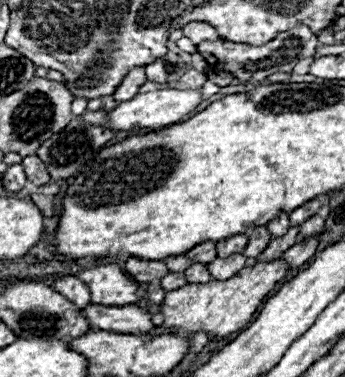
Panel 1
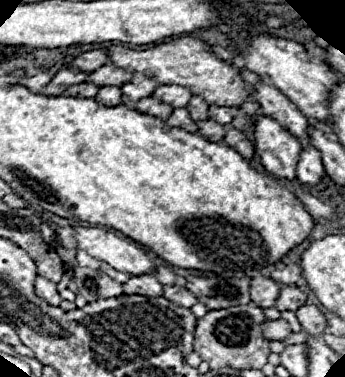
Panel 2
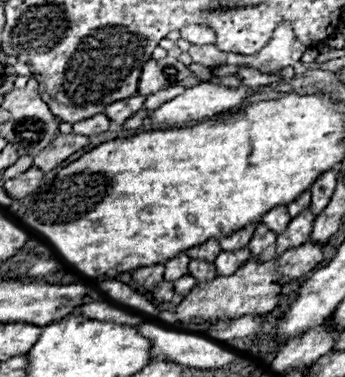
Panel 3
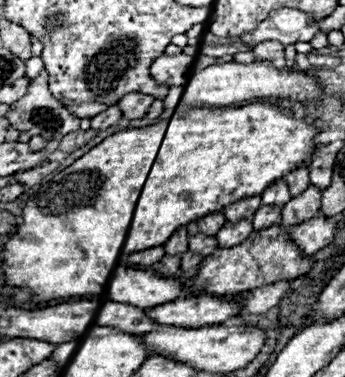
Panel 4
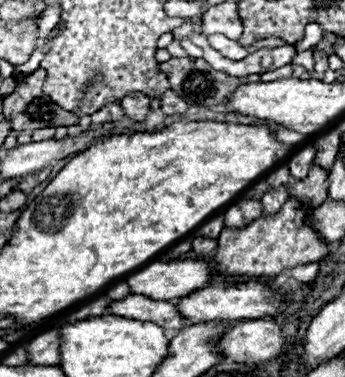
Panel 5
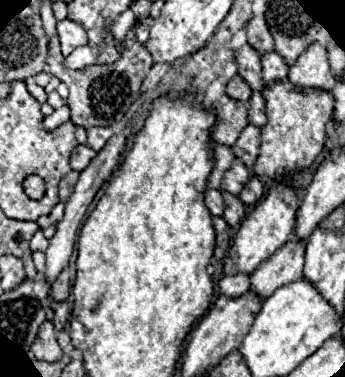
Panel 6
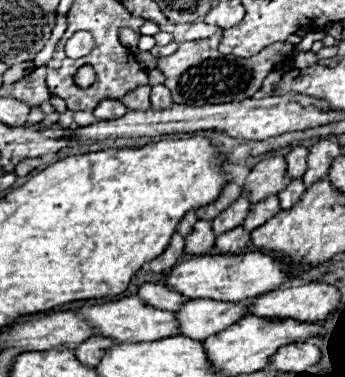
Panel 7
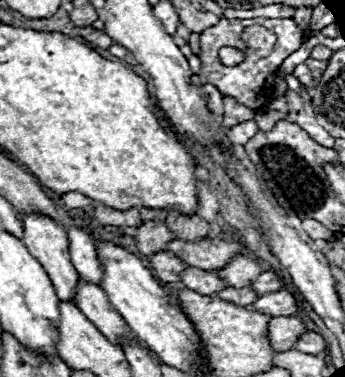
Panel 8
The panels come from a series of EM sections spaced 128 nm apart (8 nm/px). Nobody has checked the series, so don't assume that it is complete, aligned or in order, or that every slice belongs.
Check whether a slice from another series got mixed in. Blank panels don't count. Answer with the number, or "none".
none

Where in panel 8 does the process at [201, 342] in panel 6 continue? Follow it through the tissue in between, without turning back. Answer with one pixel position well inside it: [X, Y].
[45, 240]

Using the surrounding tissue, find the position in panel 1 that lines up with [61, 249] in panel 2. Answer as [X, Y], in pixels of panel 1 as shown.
[217, 69]

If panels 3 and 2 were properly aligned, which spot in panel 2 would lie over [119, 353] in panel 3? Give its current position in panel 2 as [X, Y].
[336, 96]

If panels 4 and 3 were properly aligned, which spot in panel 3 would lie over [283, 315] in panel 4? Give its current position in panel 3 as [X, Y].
[281, 334]

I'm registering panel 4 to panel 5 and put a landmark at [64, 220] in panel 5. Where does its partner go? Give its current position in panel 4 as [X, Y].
[60, 208]

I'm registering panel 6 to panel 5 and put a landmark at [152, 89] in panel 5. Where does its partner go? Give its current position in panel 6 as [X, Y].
[78, 139]

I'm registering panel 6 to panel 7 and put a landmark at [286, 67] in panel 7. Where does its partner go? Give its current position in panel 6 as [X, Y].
[154, 23]

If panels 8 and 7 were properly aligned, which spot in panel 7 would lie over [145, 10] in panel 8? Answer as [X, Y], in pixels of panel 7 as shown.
[3, 126]

